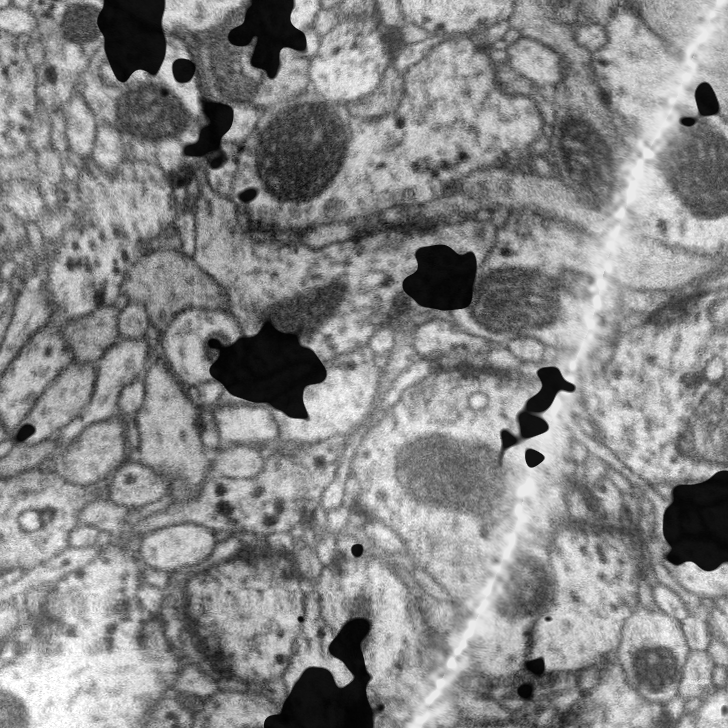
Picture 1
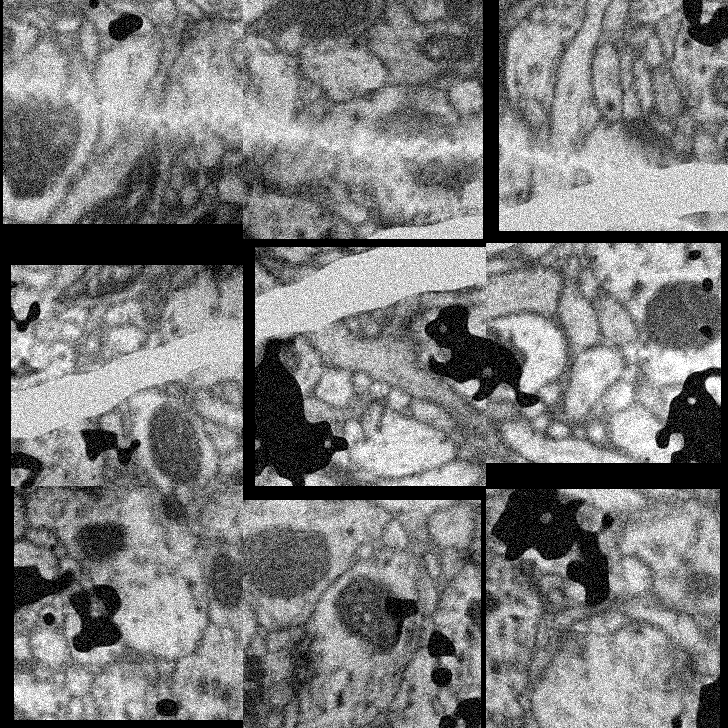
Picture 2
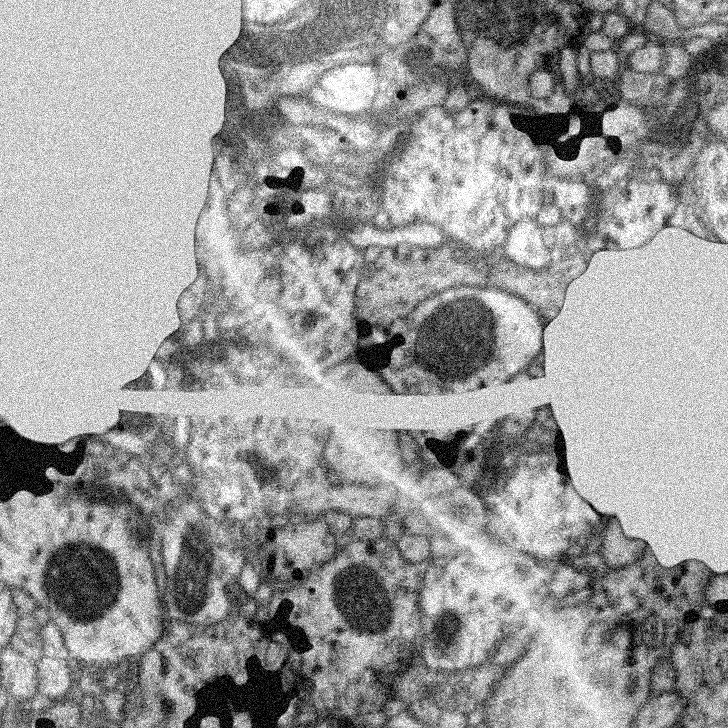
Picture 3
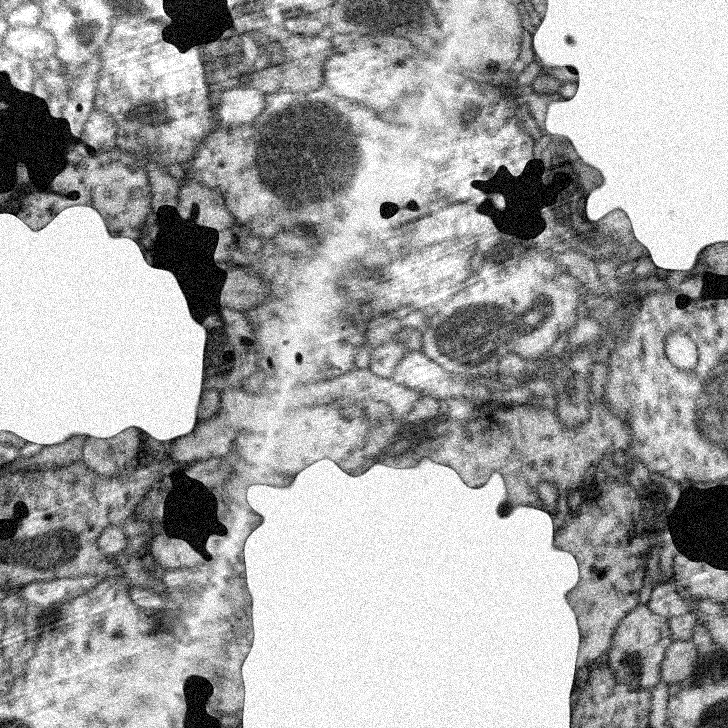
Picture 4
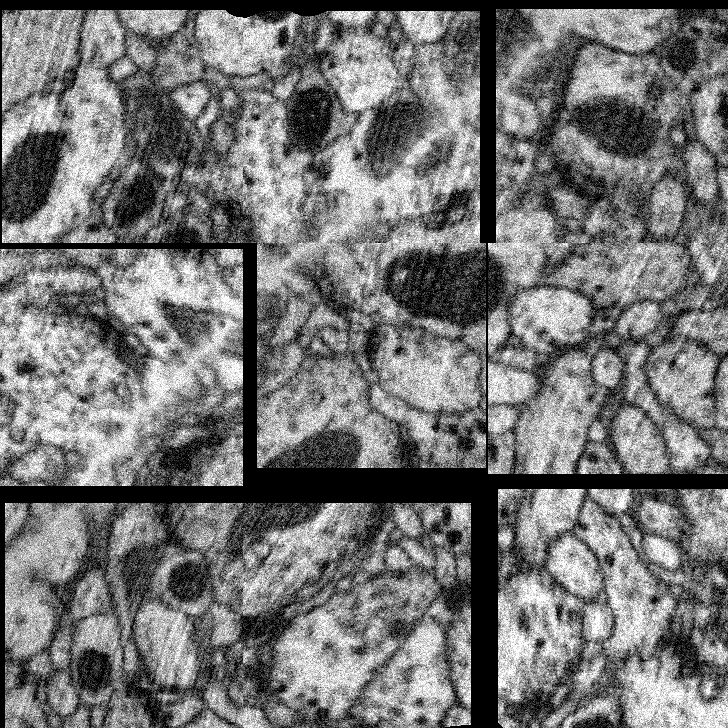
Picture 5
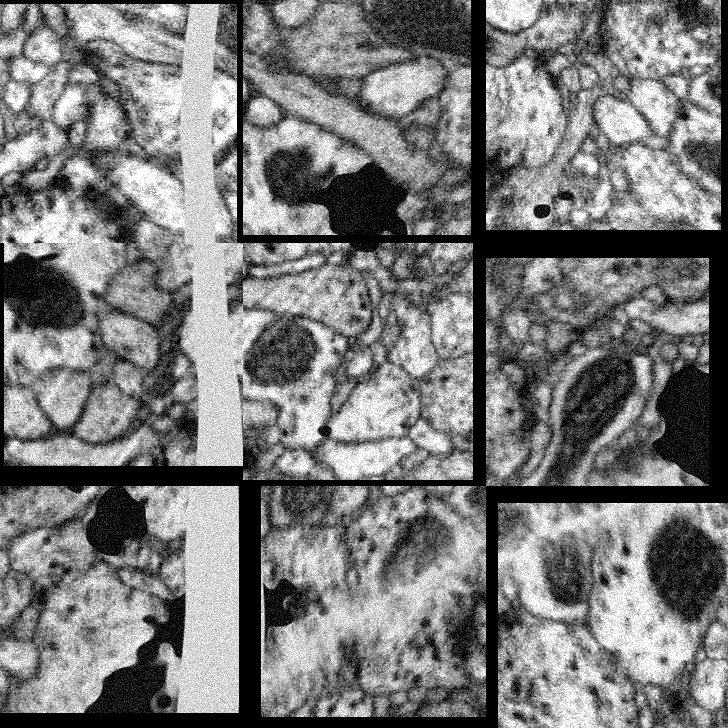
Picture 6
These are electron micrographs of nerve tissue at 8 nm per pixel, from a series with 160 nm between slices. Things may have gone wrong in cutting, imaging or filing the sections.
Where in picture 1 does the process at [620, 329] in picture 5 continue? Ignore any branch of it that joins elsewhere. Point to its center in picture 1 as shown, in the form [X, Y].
[133, 321]

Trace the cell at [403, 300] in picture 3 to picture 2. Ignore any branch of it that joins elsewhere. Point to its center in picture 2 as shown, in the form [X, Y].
[478, 327]

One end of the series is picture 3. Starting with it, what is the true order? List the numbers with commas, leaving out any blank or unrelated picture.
3, 6, 2, 4, 1, 5

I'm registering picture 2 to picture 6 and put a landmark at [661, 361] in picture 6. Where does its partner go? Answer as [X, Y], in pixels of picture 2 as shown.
[119, 417]

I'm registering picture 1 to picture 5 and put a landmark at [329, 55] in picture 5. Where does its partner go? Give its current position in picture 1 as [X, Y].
[374, 32]

